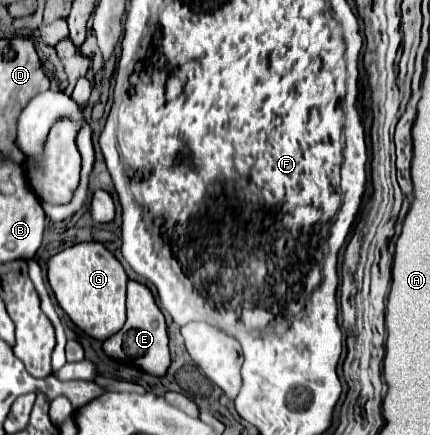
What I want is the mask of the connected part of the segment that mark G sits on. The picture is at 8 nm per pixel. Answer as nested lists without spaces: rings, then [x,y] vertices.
[[[81,242],[49,258],[49,284],[59,306],[85,334],[107,340],[125,324],[127,274],[119,260],[99,242]]]

